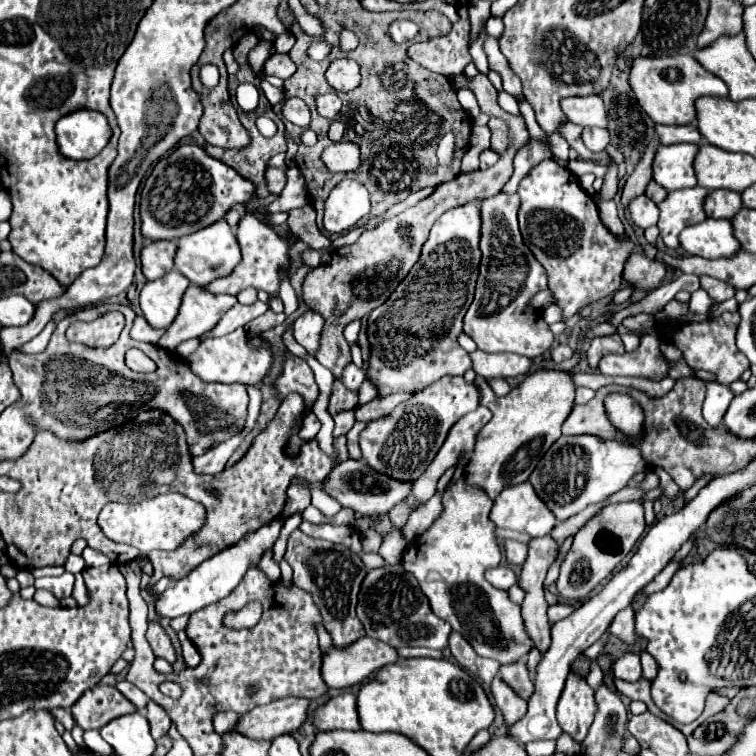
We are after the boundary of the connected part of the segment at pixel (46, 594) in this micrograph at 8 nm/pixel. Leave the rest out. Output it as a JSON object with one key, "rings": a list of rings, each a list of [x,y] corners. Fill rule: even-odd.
{"rings":[[[37,589],[33,599],[42,606],[45,607],[59,607],[60,600],[58,600],[52,592],[44,589]]]}

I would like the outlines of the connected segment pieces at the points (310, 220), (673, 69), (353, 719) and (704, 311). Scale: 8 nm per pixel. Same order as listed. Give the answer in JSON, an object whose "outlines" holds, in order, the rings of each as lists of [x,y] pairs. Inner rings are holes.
{"outlines":[[[[304,205],[302,209],[290,211],[288,225],[290,225],[292,233],[296,233],[298,239],[308,243],[312,249],[330,247],[330,239],[324,237],[316,227],[316,211],[312,209],[312,205]]],[[[674,55],[674,57],[638,57],[632,63],[630,85],[642,109],[654,123],[662,125],[688,125],[696,121],[694,101],[704,95],[728,97],[726,83],[706,71],[692,55]]],[[[340,693],[338,697],[332,697],[326,705],[322,705],[314,713],[314,727],[320,731],[330,729],[360,729],[360,717],[356,713],[356,695],[352,693]]],[[[698,289],[690,295],[690,313],[678,321],[708,321],[708,313],[712,307],[712,299],[708,297],[708,293],[704,289]]]]}

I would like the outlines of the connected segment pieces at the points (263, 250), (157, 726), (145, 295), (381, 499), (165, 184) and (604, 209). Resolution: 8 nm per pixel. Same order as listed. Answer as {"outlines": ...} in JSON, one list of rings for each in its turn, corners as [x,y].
{"outlines":[[[[246,213],[242,217],[240,225],[238,225],[238,235],[236,237],[238,237],[238,243],[240,243],[240,249],[242,249],[240,265],[228,277],[216,279],[210,285],[206,285],[206,289],[210,293],[238,295],[242,289],[254,287],[254,289],[262,289],[262,291],[266,291],[270,295],[276,295],[278,287],[280,287],[280,271],[282,269],[286,269],[286,271],[290,269],[290,255],[288,255],[288,251],[290,251],[290,237],[292,237],[292,233],[278,235],[272,225],[266,225],[258,217]]],[[[150,701],[150,703],[146,705],[146,719],[148,719],[148,723],[150,723],[150,729],[152,729],[154,739],[160,739],[160,737],[166,735],[168,729],[172,727],[172,721],[170,721],[168,713],[166,713],[160,705],[156,705],[154,701]]],[[[170,271],[156,281],[148,281],[140,293],[140,309],[146,321],[160,329],[168,327],[180,309],[188,279],[180,271]]],[[[348,459],[348,461],[338,463],[338,465],[332,467],[328,477],[322,481],[320,489],[324,493],[328,493],[330,497],[334,497],[342,507],[352,509],[354,513],[360,513],[360,515],[384,515],[396,503],[406,499],[406,495],[412,489],[412,483],[402,483],[402,481],[390,479],[390,477],[380,475],[374,469],[370,469],[364,461]]],[[[180,145],[174,153],[156,163],[144,183],[140,201],[142,235],[152,241],[180,239],[224,219],[230,209],[236,205],[246,207],[254,199],[258,199],[258,195],[252,181],[240,177],[240,173],[222,161],[212,159],[202,147]]],[[[602,201],[598,203],[598,209],[600,209],[600,219],[602,223],[616,235],[624,235],[624,225],[620,221],[620,215],[618,215],[618,207],[614,201]]]]}

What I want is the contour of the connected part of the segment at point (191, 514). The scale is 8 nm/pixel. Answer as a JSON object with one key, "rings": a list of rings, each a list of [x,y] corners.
{"rings":[[[180,493],[158,495],[150,501],[128,505],[118,502],[108,503],[98,517],[98,525],[108,539],[136,547],[142,554],[152,549],[175,550],[188,537],[198,533],[204,527],[204,521],[206,521],[204,506]]]}

